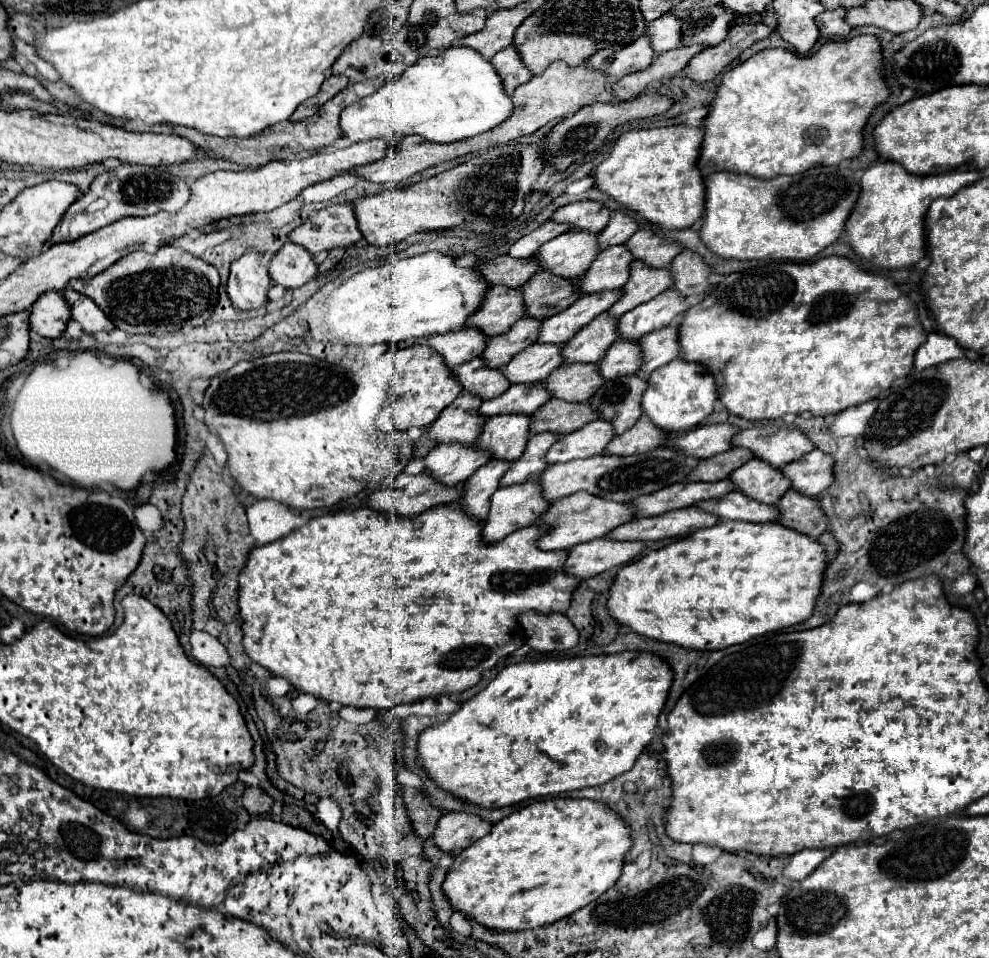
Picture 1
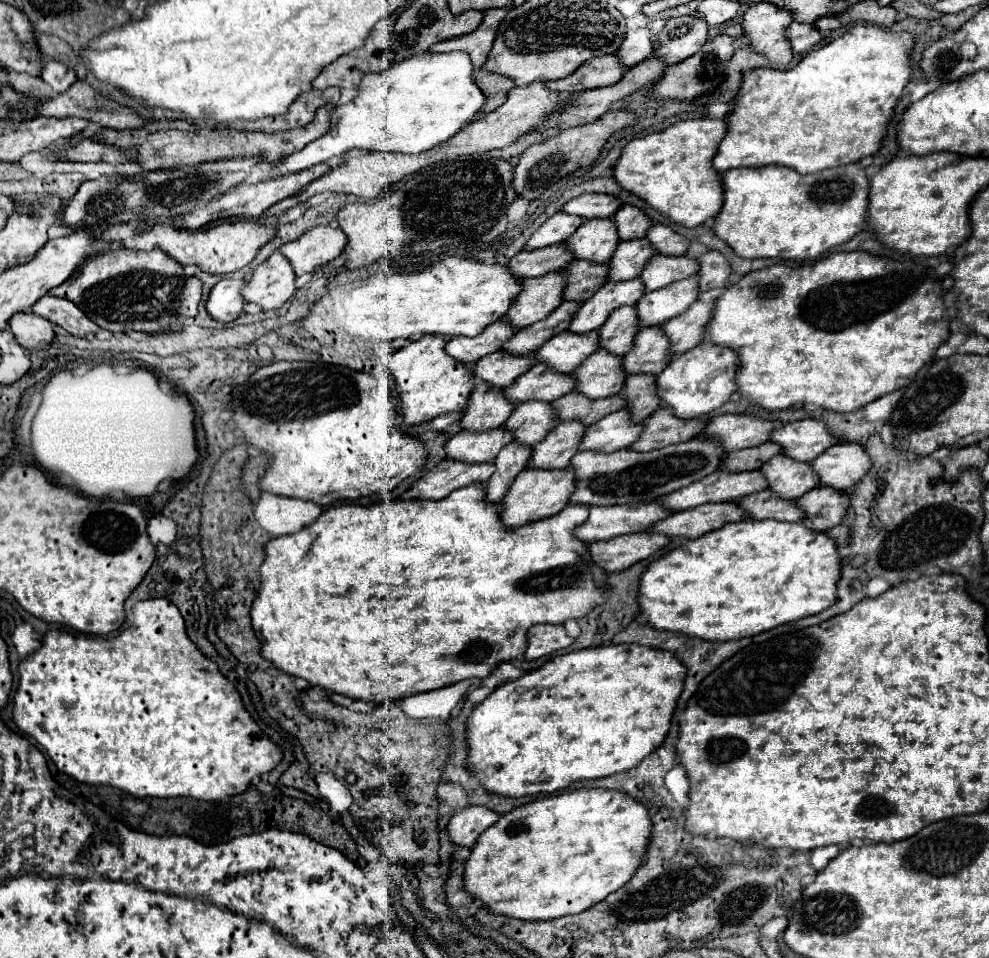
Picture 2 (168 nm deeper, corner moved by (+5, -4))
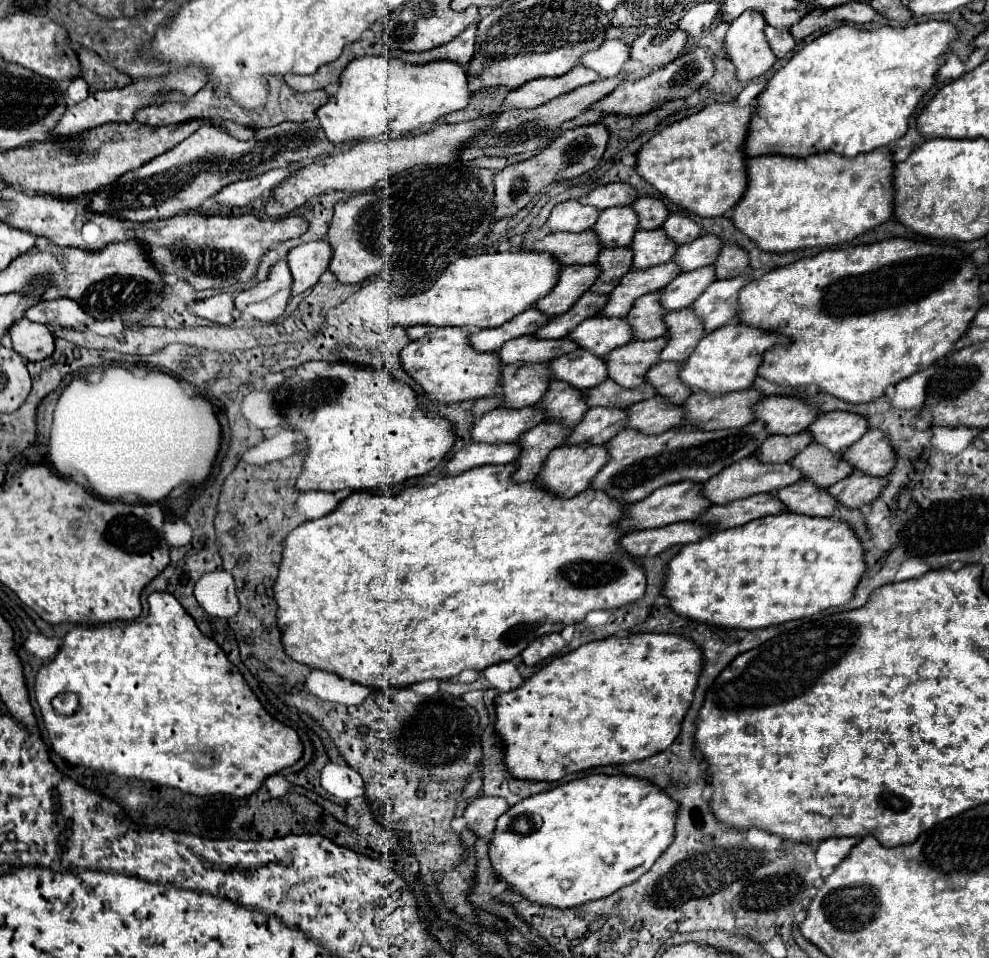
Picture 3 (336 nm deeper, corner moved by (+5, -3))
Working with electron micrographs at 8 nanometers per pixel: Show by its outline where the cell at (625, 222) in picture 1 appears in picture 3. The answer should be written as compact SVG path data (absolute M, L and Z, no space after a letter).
M638 197L632 203L632 209L638 215L638 229L658 229L668 217L664 203L654 197Z

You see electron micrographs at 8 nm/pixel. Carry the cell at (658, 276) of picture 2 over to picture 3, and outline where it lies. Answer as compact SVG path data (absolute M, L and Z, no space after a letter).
M702 235L692 243L680 245L676 249L676 265L680 267L682 273L686 271L694 271L706 265L712 265L712 261L716 261L716 253L720 249L720 239L712 237L712 235Z

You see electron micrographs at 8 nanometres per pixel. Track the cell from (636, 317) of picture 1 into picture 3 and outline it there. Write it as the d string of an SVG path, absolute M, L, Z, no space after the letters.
M712 265L696 269L692 273L680 273L660 291L660 303L666 311L680 311L684 307L690 307L712 281Z

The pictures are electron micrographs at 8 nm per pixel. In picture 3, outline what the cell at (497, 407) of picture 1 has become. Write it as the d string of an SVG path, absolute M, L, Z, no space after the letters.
M576 349L564 357L550 361L550 375L556 381L564 381L574 389L590 389L606 379L604 359L592 357L592 353L584 353L584 349Z

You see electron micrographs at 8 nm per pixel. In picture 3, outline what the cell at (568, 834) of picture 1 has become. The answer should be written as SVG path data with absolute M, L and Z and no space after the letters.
M588 775L510 807L496 823L488 857L498 881L508 883L508 889L520 897L556 909L576 907L604 899L644 875L674 839L676 809L678 805L666 793L660 793L660 789L646 781L634 777Z

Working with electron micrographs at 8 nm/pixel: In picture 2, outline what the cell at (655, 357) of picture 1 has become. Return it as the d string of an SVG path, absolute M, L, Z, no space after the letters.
M696 300L684 314L664 322L664 332L670 338L674 354L692 350L704 340L704 326L712 316L712 304L714 302Z

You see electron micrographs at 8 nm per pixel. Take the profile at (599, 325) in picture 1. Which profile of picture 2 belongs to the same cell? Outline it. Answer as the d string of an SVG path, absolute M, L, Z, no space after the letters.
M620 306L616 308L606 324L598 330L600 344L604 350L624 356L632 348L632 338L640 328L636 326L636 306Z

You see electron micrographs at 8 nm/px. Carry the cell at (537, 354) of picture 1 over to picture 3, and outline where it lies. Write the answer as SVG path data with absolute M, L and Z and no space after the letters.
M590 317L582 321L568 339L574 341L580 349L594 353L596 357L604 357L612 347L626 345L632 341L632 333L628 333L628 325L624 319L608 319L608 317Z

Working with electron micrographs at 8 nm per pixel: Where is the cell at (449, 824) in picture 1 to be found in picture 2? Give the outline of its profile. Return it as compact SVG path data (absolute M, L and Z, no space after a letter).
M468 806L462 812L454 814L448 830L450 838L458 846L468 846L472 848L478 840L478 836L490 828L494 822L498 822L498 814L494 810L488 810L486 806Z

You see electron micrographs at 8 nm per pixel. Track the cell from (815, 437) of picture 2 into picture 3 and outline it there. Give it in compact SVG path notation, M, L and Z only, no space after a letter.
M832 411L816 417L816 421L806 431L814 437L814 443L824 445L832 453L840 453L842 449L858 441L868 431L868 425L860 415Z

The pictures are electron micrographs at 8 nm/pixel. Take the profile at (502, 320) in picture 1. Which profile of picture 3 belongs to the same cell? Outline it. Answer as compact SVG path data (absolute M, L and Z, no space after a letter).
M592 265L562 267L554 289L548 295L544 295L534 307L546 317L556 317L568 311L576 297L588 291L588 285L592 285L592 277L596 277L596 269L592 269Z

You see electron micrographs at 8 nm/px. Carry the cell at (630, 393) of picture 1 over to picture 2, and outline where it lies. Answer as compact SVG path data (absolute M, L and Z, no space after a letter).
M654 374L628 376L626 386L620 394L630 400L628 408L632 412L634 422L644 422L660 406L660 398L656 398L656 376Z

